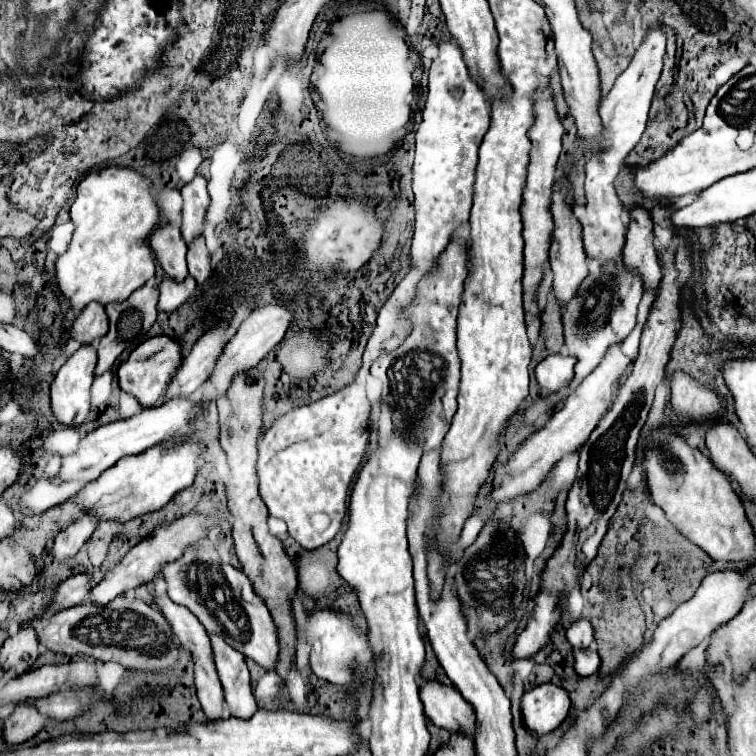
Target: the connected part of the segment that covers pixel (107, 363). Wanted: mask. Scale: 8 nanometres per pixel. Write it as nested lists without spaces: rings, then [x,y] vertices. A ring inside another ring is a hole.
[[[110,325],[110,331],[102,337],[100,341],[100,347],[98,347],[98,365],[96,365],[96,375],[108,371],[114,361],[118,359],[118,355],[126,349],[126,343],[118,339],[118,333],[116,333],[116,327]]]

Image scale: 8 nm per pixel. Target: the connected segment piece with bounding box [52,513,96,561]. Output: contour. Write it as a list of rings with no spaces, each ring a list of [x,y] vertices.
[[[82,513],[80,517],[76,517],[66,529],[62,529],[56,535],[54,547],[52,547],[54,559],[56,561],[72,559],[84,547],[84,543],[90,539],[94,529],[96,529],[96,519],[92,515]]]

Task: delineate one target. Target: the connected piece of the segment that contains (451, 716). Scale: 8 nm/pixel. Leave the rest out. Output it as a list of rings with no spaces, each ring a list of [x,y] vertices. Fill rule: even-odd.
[[[424,679],[420,683],[420,701],[424,703],[424,713],[434,725],[452,733],[474,733],[476,719],[472,717],[472,705],[468,705],[454,687],[442,685],[434,679]]]

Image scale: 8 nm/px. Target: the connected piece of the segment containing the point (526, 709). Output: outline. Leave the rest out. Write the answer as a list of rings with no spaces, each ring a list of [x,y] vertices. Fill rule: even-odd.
[[[542,683],[522,697],[522,717],[534,735],[556,731],[570,709],[568,693],[556,683]]]

